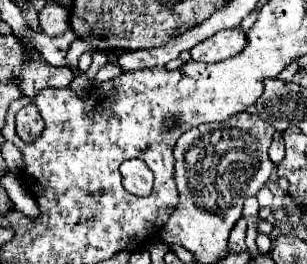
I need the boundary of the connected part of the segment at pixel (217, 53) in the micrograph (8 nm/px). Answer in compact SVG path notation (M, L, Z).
M242 28L220 30L212 38L196 44L190 54L196 62L222 62L240 54L246 46L246 32Z

